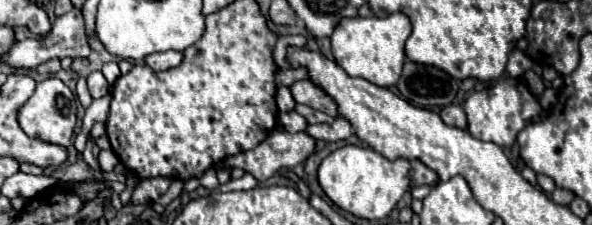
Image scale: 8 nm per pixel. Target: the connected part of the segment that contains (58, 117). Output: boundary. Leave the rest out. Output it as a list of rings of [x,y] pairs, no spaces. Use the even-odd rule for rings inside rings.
[[[50,77],[46,81],[40,81],[36,85],[34,95],[20,109],[18,121],[20,121],[20,127],[24,129],[26,135],[68,147],[72,143],[74,127],[76,127],[76,97],[60,79]]]

